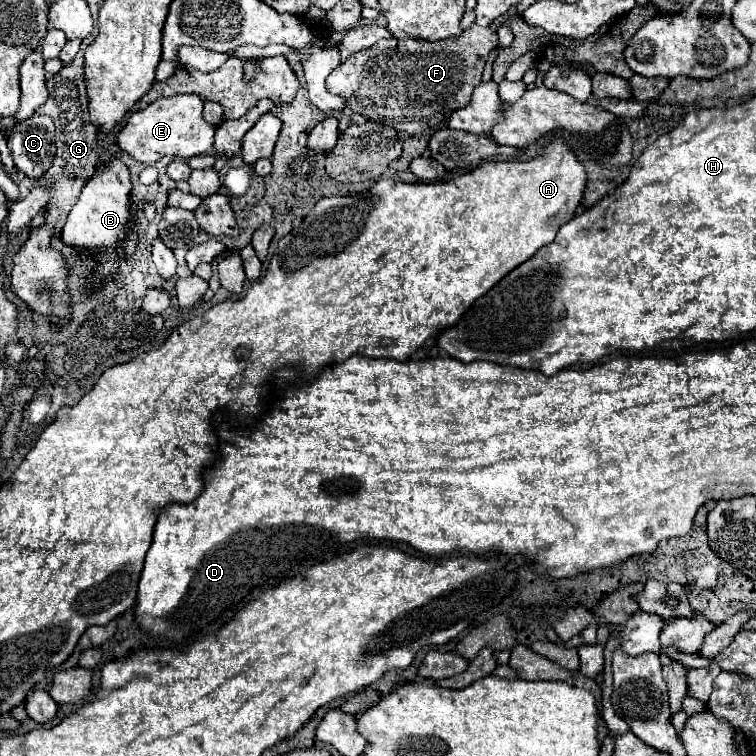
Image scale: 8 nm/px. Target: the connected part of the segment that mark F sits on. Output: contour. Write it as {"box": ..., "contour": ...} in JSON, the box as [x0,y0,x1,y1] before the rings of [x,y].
{"box":[326,23,498,136],"contour":[[[472,23],[458,39],[436,43],[424,39],[382,39],[374,47],[350,55],[330,73],[326,83],[328,91],[343,97],[353,112],[413,136],[444,123],[454,111],[470,103],[474,87],[482,81],[484,63],[496,45],[498,35],[478,23]]]}

